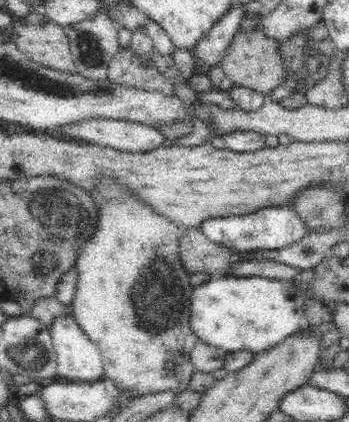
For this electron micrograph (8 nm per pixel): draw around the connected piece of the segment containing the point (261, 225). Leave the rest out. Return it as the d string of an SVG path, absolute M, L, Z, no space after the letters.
M288 205L262 207L250 214L207 218L199 229L208 240L240 253L281 250L308 237L304 221Z

